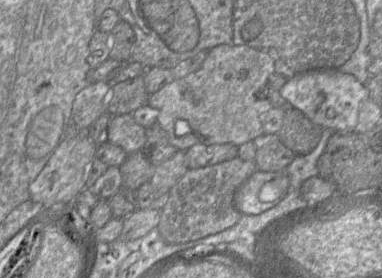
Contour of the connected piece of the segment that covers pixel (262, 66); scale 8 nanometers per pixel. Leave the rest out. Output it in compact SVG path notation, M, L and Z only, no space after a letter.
M226 43L220 44L208 51L208 55L204 60L201 67L185 77L177 78L173 80L171 83L165 85L159 91L151 94L148 98L148 105L154 107L159 110L159 115L157 118L157 122L163 127L163 129L167 132L168 140L177 150L186 151L188 148L195 144L204 144L204 145L214 145L214 144L234 144L236 146L240 146L248 141L253 141L256 137L264 134L263 126L261 122L261 116L265 112L267 112L273 105L262 97L268 97L265 95L264 91L259 93L259 96L255 95L255 92L260 87L265 87L268 82L268 78L271 74L275 72L275 60L266 52L266 50L261 50L257 48L253 48L246 45L234 44L234 43Z

